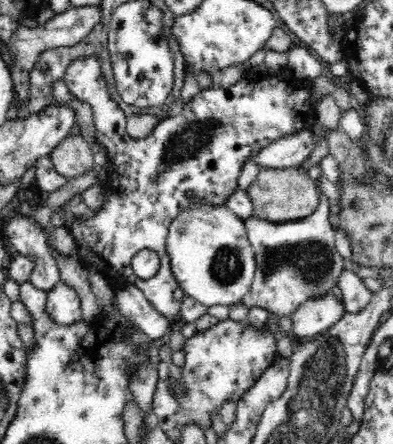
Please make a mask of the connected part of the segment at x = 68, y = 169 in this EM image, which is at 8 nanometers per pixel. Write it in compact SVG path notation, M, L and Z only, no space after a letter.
M70 134L51 151L51 160L58 174L70 179L93 168L91 144L79 134Z

